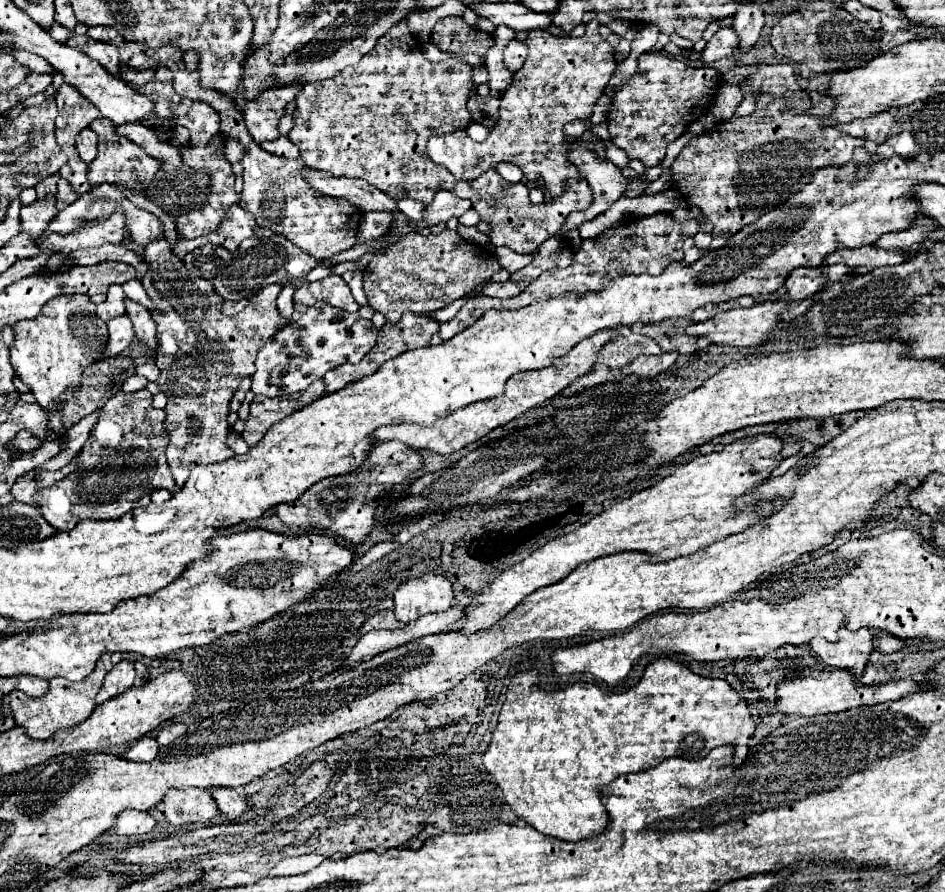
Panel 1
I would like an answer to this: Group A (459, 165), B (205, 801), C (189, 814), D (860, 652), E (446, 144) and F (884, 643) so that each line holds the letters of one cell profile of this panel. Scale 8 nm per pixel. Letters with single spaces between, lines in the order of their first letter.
A E
B C
D
F

